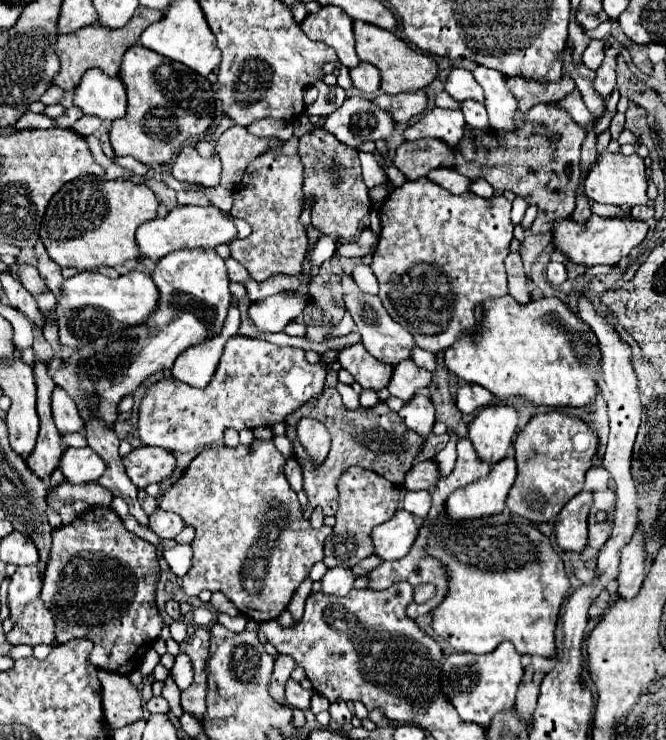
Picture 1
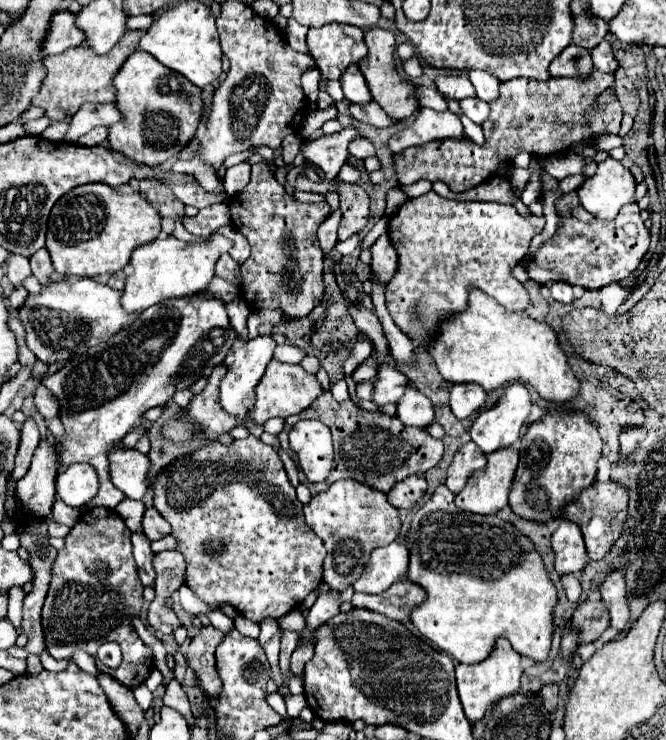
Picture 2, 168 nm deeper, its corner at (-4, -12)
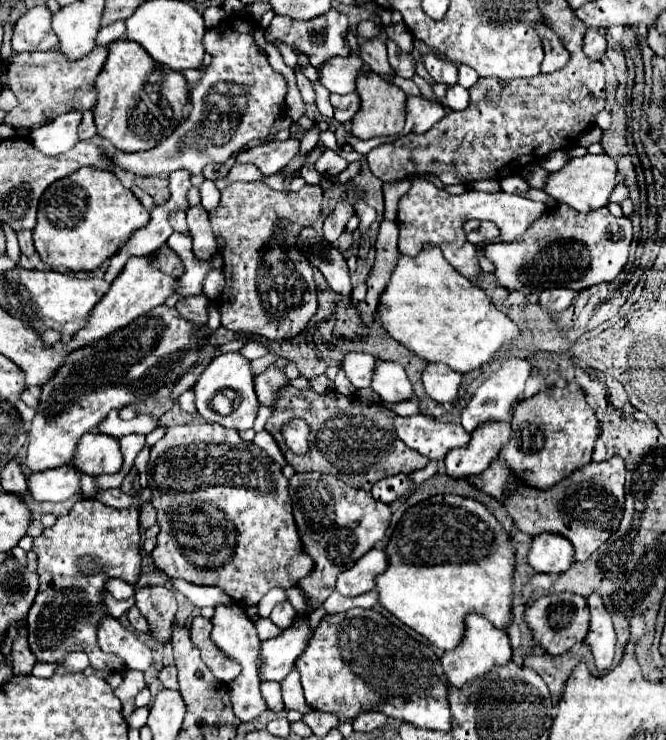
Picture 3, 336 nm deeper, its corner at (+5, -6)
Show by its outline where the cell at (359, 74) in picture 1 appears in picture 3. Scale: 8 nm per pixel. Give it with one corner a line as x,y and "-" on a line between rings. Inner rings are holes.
349,31
346,39
351,48
350,54
344,58
340,58
340,56
330,58
328,62
324,62
318,68
322,86
328,88
330,92
336,92
336,94
354,92
356,90
356,78
358,78
358,72
362,68
362,62
356,54
356,50
358,50
357,37

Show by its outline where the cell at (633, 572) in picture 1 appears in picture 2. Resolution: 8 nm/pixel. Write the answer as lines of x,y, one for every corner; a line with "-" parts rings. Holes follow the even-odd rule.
613,572
605,578
601,584
601,596
609,608
611,624
623,630
629,620
629,590
625,588
623,572

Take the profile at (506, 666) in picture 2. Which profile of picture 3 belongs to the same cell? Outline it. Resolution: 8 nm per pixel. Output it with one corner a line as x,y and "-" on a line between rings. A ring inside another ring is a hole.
470,612
464,618
464,624
466,624
466,630
464,630
464,636
462,636
460,644
454,650
446,650
442,654
442,658
440,658
442,668
444,668
444,672
448,676
448,682
452,686
456,686
456,688
464,686
472,678
478,678
478,676
486,674
488,670
492,670
492,666
504,664
504,662
508,662
512,658
512,648
510,648
508,634
504,630
496,628
490,620
486,620
480,614

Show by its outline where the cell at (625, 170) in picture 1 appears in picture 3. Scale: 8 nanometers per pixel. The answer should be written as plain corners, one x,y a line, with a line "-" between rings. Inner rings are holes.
586,154
582,158
572,158
570,162
566,162
566,166
562,166
556,172
550,172
546,182
544,182
544,192
548,196
552,196
556,202
564,202
572,208
576,208
578,212
588,212
588,210
596,210
606,206
614,186
616,186
616,162
608,156
608,154

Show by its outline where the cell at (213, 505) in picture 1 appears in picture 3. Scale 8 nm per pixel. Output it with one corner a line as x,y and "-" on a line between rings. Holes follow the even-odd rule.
206,422
172,426
166,436
152,446
148,486
152,488
150,502
158,512
160,524
152,558
166,576
200,586
216,586
240,608
248,608
256,606
270,588
288,590
296,586
298,578
312,570
312,560
300,550
300,536
296,534
288,496
288,478
262,448
254,442
244,442
236,430

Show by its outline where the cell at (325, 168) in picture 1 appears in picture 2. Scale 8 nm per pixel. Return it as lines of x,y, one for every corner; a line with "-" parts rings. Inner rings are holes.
303,172
295,180
297,190
305,192
319,192
319,194
329,194
337,192
339,194
339,210
341,210
341,222
339,222
339,240
347,240
353,234
363,232
369,220
369,194
363,190
361,184
347,184
341,182
339,178
333,178
327,184
317,184
309,180

